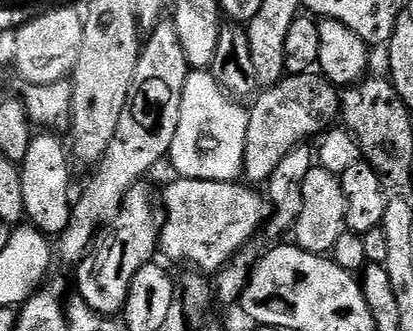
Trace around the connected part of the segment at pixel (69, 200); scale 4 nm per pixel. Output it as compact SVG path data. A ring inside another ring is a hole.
M54 133L35 134L30 140L25 159L20 162L19 170L25 218L33 228L49 237L57 237L67 229L74 202L72 193L70 197L70 157L57 137Z

